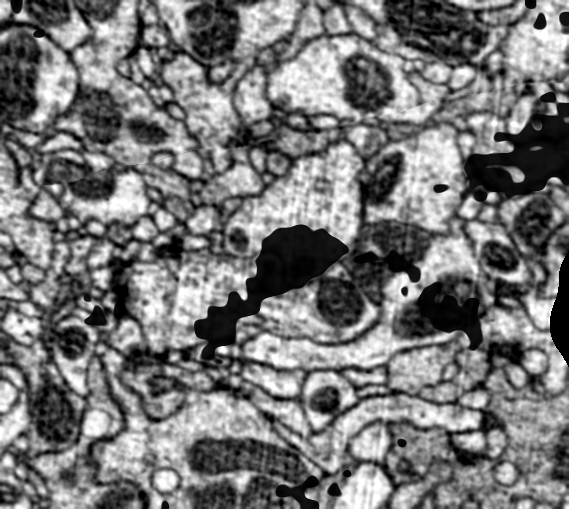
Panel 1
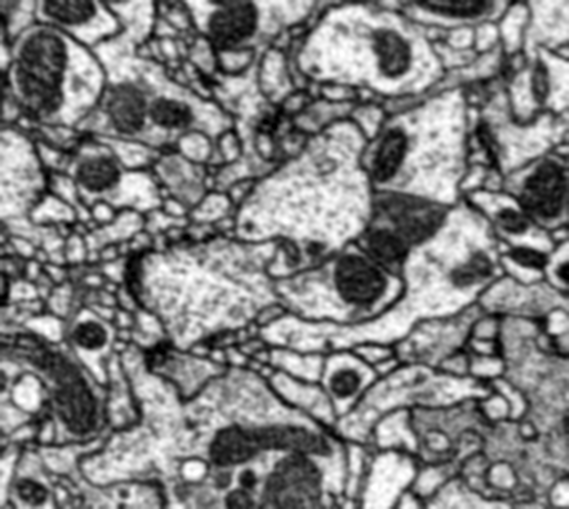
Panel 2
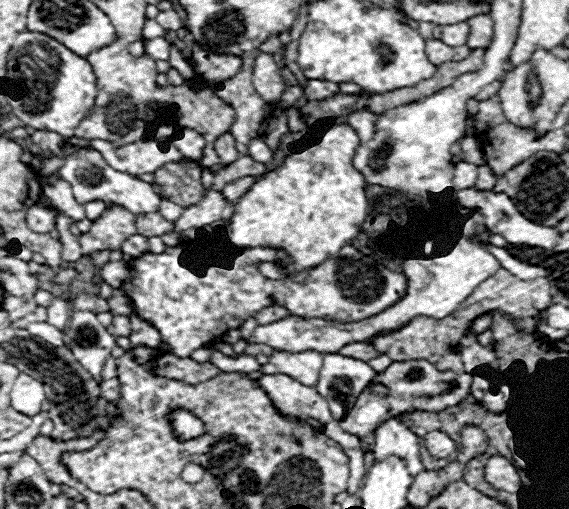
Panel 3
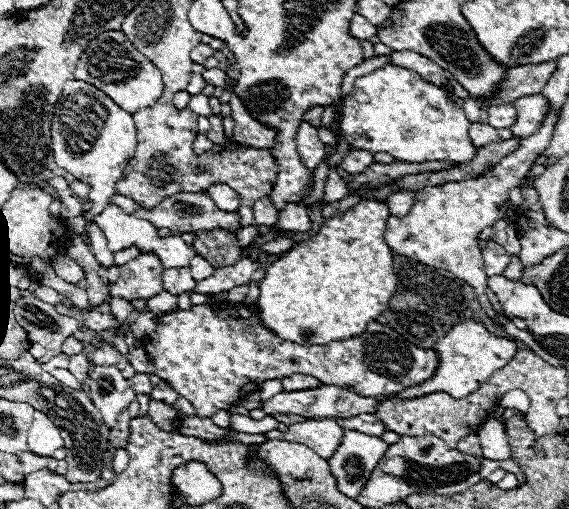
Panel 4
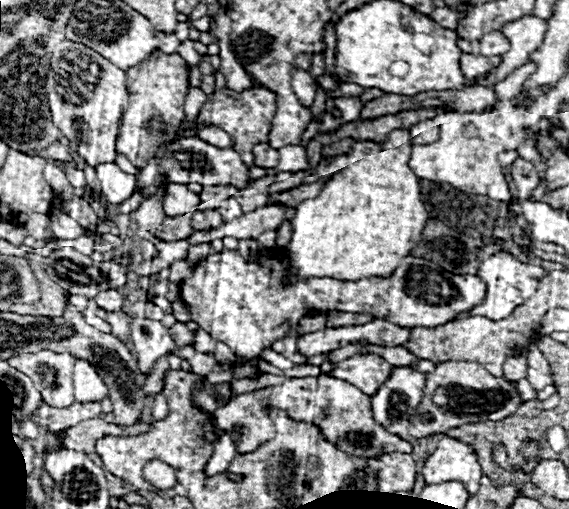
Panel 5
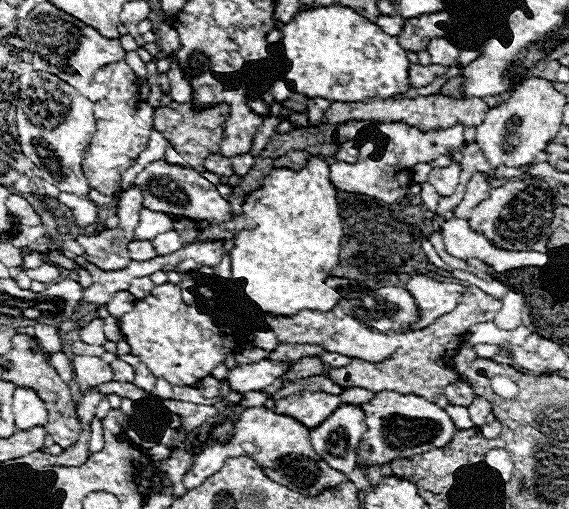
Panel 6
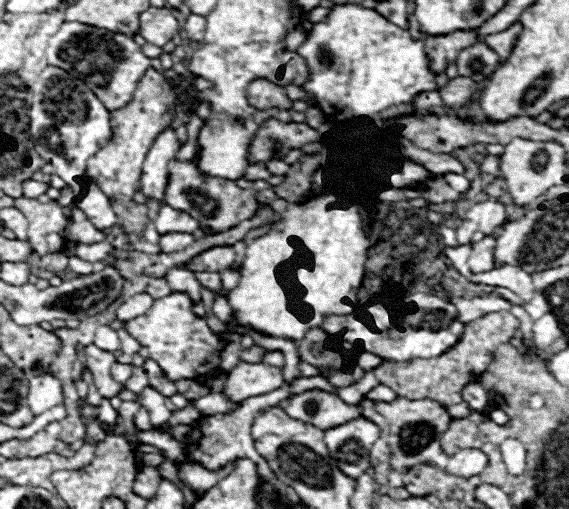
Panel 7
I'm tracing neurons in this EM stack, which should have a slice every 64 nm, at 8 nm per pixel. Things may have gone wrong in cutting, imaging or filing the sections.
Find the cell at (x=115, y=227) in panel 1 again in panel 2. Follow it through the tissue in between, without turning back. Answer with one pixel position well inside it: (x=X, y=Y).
(x=126, y=223)

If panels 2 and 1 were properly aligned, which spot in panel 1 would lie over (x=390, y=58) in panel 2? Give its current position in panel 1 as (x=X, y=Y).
(x=365, y=89)

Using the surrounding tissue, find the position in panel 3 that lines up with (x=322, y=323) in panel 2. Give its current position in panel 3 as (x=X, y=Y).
(x=320, y=322)

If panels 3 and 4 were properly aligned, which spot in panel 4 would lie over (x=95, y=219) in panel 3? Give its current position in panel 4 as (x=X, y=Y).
(x=127, y=271)

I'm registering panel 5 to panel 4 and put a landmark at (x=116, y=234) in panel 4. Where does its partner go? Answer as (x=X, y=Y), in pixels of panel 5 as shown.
(x=117, y=189)

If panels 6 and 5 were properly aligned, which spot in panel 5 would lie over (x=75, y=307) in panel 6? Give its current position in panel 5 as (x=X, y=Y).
(x=134, y=274)

